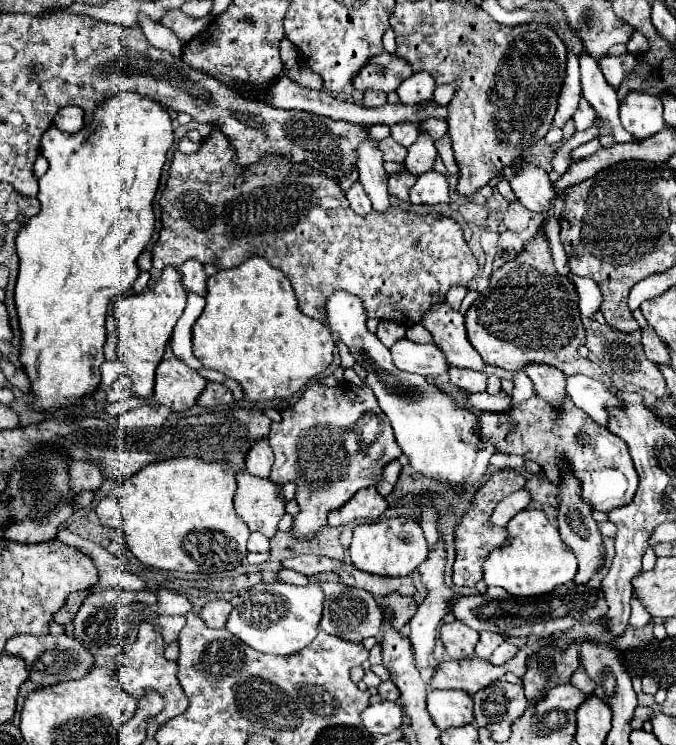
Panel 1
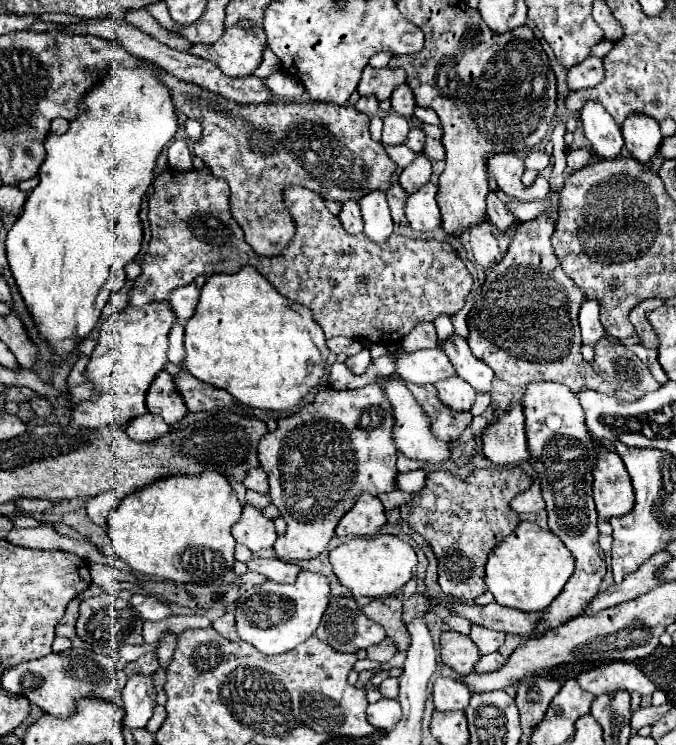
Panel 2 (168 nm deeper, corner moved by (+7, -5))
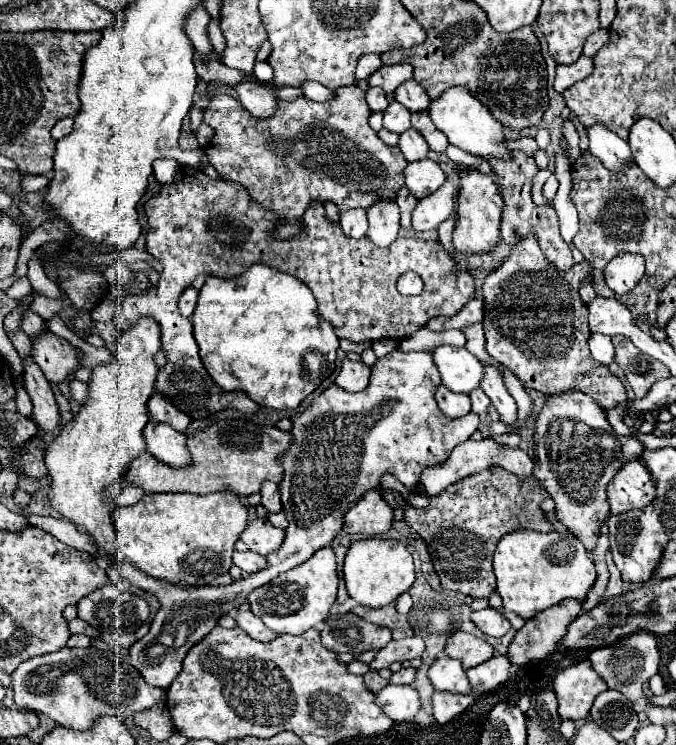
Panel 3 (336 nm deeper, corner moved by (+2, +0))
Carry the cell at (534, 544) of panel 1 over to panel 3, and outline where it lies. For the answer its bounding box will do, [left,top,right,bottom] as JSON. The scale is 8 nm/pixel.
[493,529,597,621]

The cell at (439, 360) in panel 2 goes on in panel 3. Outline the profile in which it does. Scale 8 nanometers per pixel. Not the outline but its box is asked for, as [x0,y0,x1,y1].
[433,345,483,393]

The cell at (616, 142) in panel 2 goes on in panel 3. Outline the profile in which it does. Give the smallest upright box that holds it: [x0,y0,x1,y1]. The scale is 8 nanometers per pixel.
[589,125,633,173]

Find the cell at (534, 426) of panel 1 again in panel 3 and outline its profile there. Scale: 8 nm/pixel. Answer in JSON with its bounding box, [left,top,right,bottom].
[607,461,655,513]

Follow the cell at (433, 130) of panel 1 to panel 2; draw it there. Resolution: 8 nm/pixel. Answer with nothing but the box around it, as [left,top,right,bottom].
[404,126,424,152]

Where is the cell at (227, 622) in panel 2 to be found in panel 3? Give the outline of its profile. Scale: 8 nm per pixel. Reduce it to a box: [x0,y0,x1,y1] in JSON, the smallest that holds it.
[235,611,277,641]

